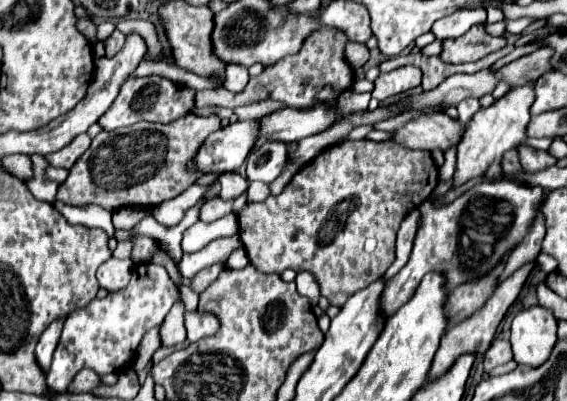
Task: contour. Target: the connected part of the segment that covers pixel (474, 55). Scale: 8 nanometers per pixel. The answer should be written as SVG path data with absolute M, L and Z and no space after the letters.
M477 23L463 37L443 39L441 59L445 63L469 63L505 47L505 37L493 37L485 31L485 23Z

